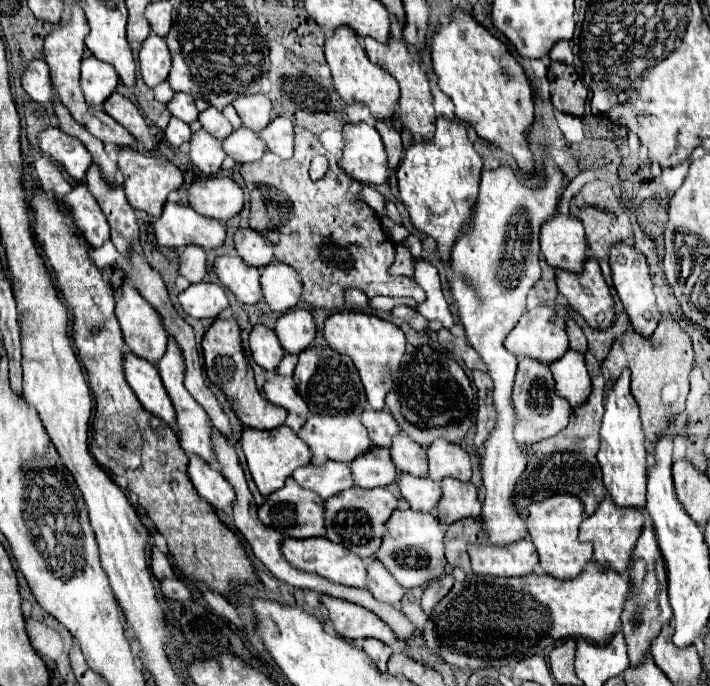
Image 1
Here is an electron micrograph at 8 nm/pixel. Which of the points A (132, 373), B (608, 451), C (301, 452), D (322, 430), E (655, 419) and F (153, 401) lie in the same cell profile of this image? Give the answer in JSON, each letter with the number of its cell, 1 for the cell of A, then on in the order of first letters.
{"A":1,"B":2,"C":3,"D":4,"E":5,"F":1}

